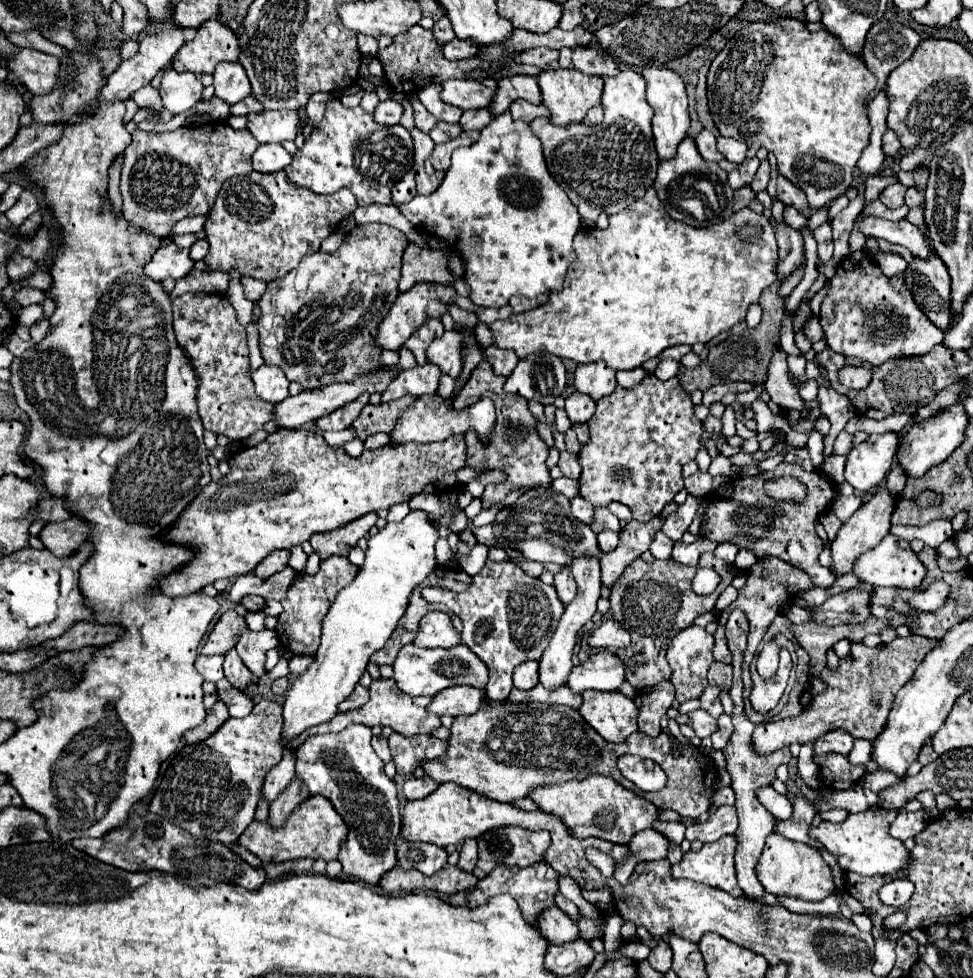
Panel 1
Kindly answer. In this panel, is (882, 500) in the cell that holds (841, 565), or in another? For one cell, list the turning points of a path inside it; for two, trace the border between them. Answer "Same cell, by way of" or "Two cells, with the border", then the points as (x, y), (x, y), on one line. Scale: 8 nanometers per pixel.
Same cell, by way of (842, 558), (866, 519)

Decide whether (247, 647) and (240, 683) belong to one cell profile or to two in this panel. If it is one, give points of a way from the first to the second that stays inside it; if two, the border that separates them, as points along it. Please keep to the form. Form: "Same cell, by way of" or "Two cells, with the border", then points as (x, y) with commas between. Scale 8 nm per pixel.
Two cells, with the border (236, 647), (246, 668), (253, 672), (253, 675), (263, 679)

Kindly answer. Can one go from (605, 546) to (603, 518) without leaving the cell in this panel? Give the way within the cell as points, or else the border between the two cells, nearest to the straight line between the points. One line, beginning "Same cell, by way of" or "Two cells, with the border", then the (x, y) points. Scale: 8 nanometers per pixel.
Two cells, with the border (596, 537), (598, 534), (600, 534), (600, 532), (603, 532), (604, 530), (611, 530), (612, 532), (617, 532), (619, 534)

